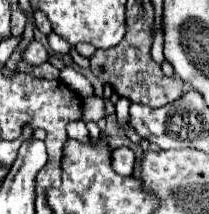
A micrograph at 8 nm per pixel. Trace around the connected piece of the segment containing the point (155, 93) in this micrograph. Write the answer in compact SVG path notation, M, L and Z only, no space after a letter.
M138 20L136 24L132 22L130 32L126 32L126 36L122 38L122 42L118 46L108 48L108 50L96 50L92 54L90 68L100 80L110 82L112 88L120 96L128 96L132 102L144 104L148 108L158 108L158 106L166 106L182 96L182 80L168 78L162 74L160 64L156 64L150 56L152 40L154 40L154 32L152 32L150 22L146 22L146 20Z

